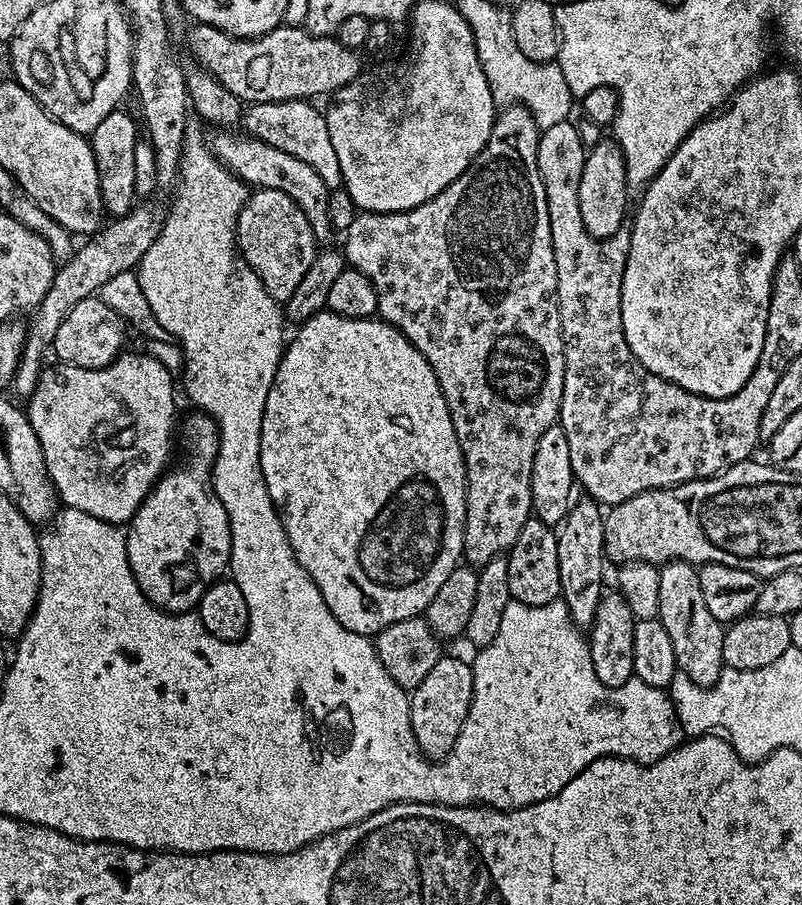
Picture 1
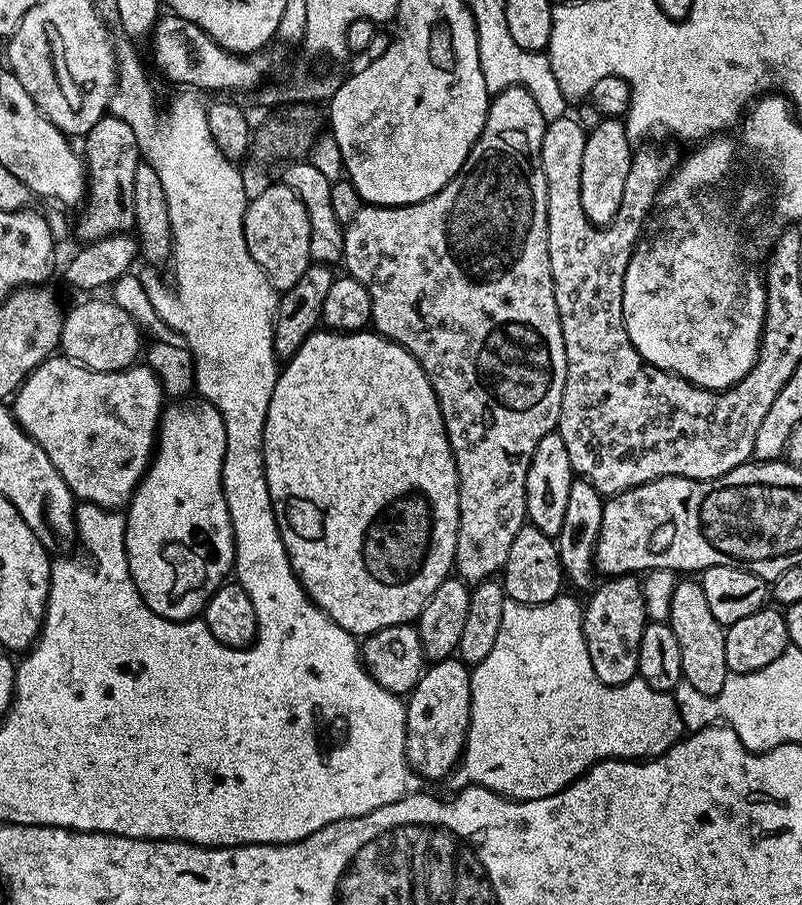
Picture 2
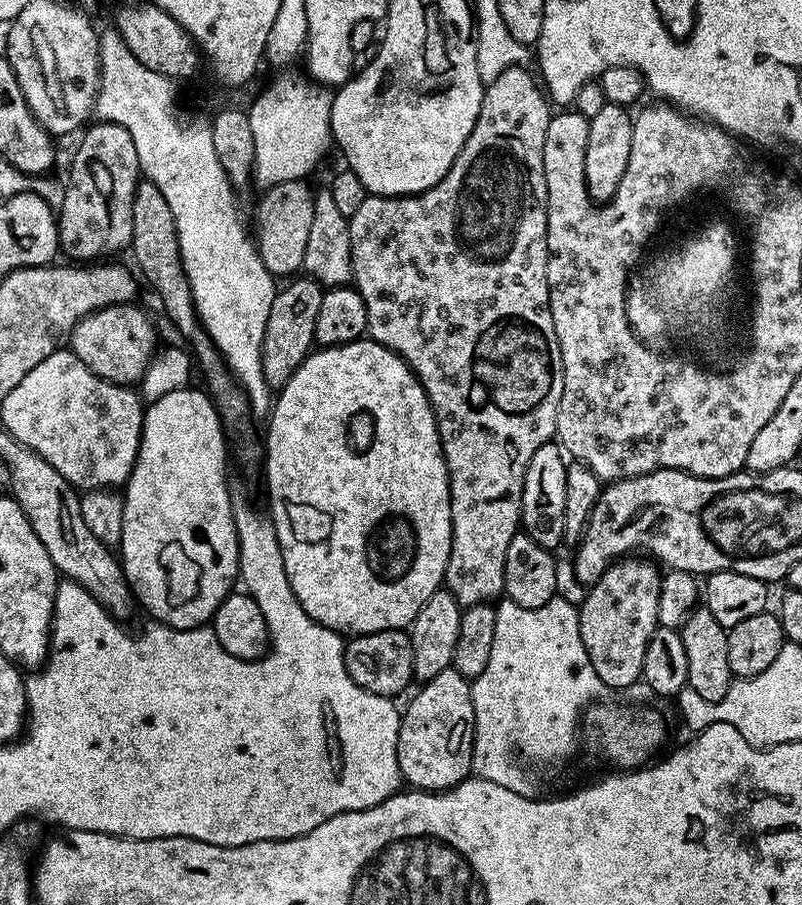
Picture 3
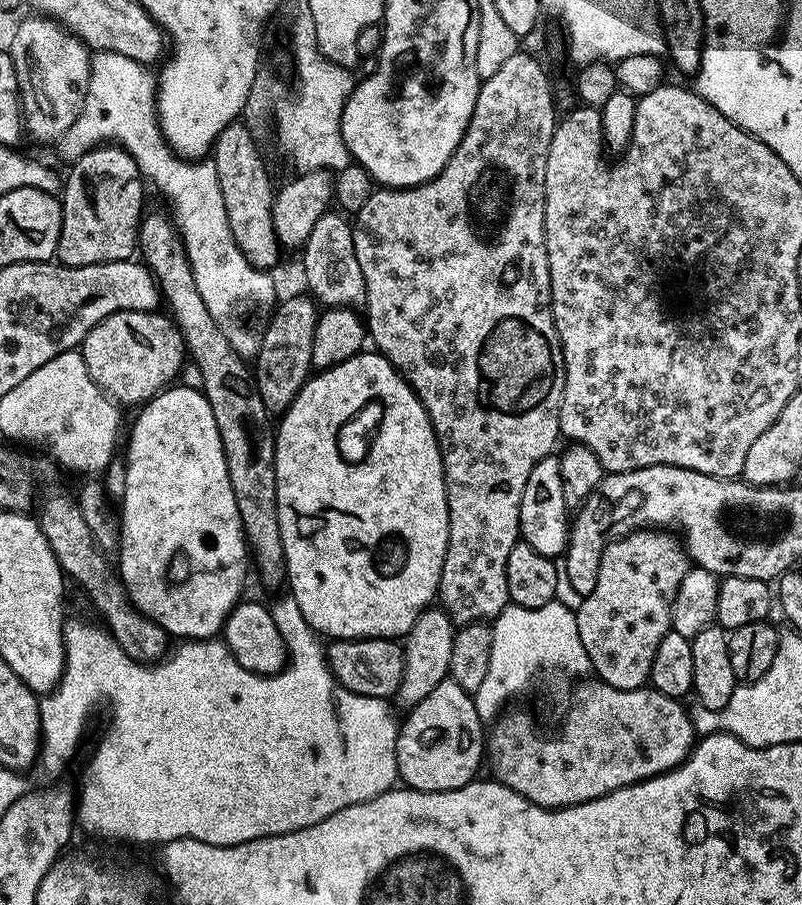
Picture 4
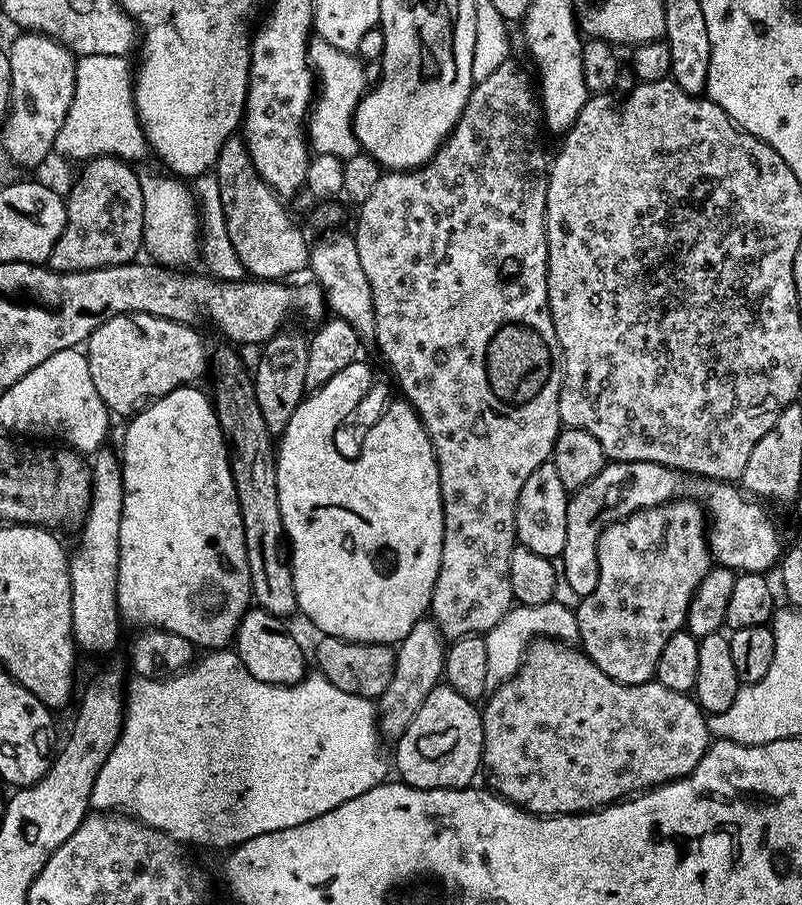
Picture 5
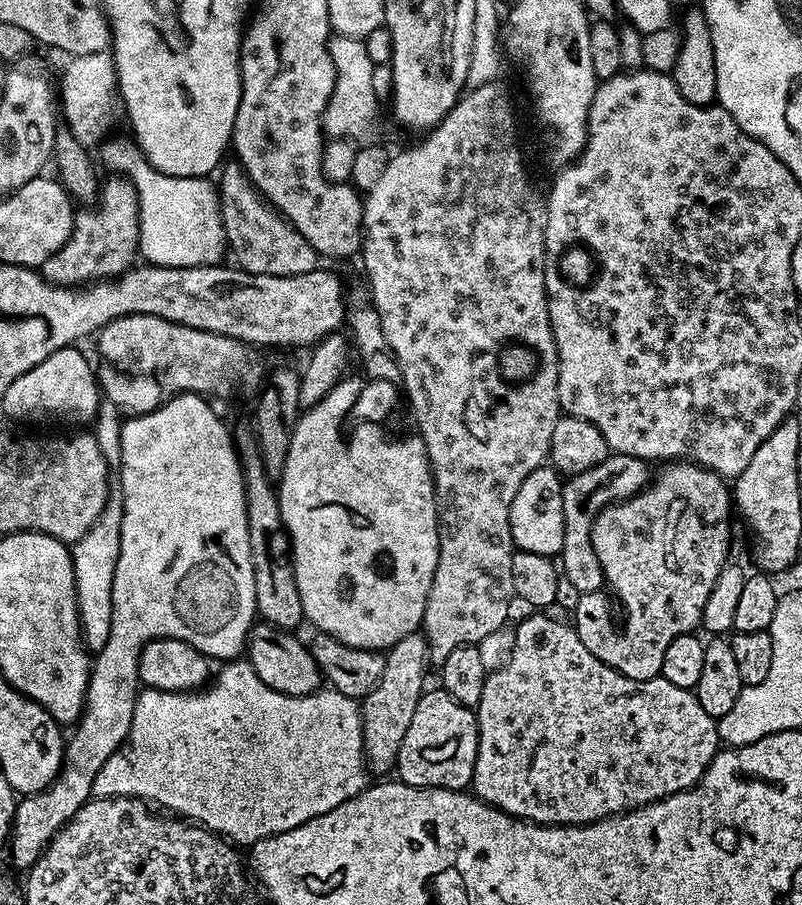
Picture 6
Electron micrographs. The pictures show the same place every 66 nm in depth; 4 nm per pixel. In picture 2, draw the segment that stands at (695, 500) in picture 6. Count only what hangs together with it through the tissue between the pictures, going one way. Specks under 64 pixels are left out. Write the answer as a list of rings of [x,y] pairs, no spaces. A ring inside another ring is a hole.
[[[632,574],[613,576],[603,583],[600,589],[597,587],[591,593],[593,596],[582,608],[586,650],[590,650],[590,662],[600,681],[604,684],[625,684],[638,676],[638,646],[648,620],[648,611],[644,609],[644,589],[641,581]]]

